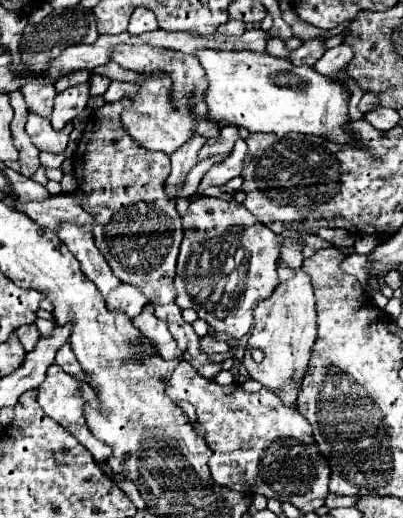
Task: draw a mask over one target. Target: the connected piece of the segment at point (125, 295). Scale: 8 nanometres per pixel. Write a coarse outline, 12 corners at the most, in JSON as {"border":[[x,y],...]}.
{"border":[[124,283],[106,297],[110,311],[130,319],[140,315],[148,299]]}

